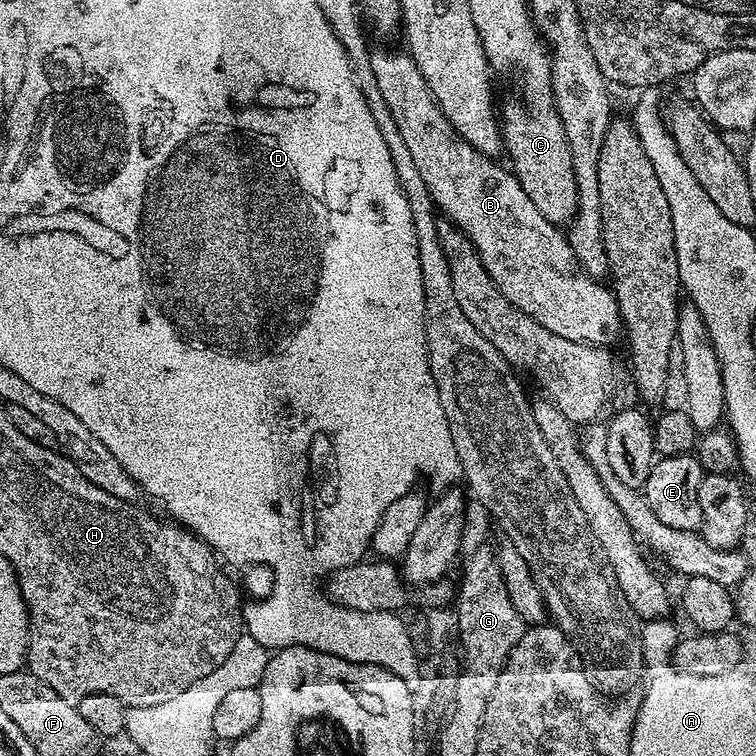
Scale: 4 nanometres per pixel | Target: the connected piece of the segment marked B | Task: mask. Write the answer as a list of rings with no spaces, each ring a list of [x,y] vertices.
[[[380,48],[369,55],[370,66],[374,78],[378,82],[378,90],[382,92],[382,102],[394,114],[394,122],[398,122],[398,134],[402,134],[402,142],[414,157],[414,166],[418,166],[418,174],[422,174],[422,182],[426,182],[426,190],[430,194],[433,205],[439,215],[456,227],[462,229],[466,238],[478,250],[478,258],[482,258],[482,266],[486,266],[486,274],[502,290],[506,302],[510,302],[522,314],[530,314],[538,326],[546,326],[554,334],[562,338],[570,338],[572,342],[582,342],[593,346],[611,345],[616,331],[622,328],[620,311],[611,287],[602,285],[578,262],[574,250],[570,246],[567,235],[557,225],[542,218],[538,206],[530,202],[530,194],[522,190],[516,175],[507,167],[504,168],[493,157],[483,156],[470,142],[466,142],[450,126],[446,114],[438,106],[438,102],[430,94],[430,86],[426,86],[426,78],[418,70],[407,51],[387,52]]]

